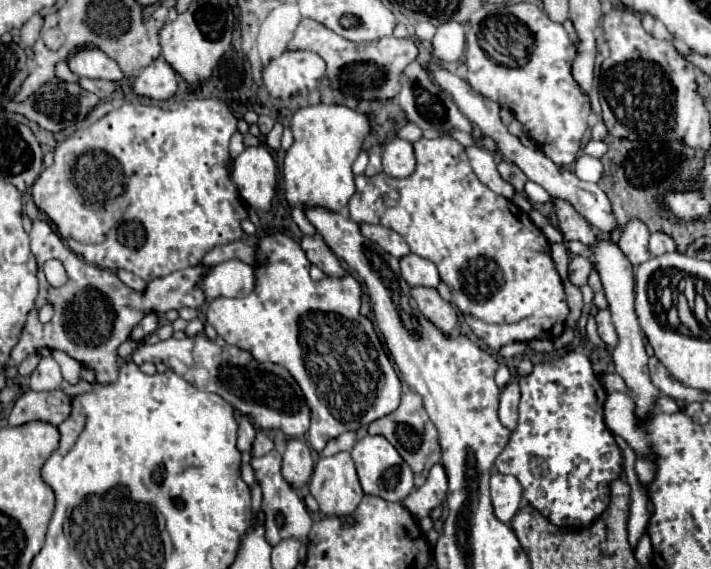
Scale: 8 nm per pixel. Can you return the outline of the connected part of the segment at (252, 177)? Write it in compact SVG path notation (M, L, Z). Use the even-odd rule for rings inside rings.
M247 147L233 161L233 181L249 207L257 211L271 209L277 185L277 165L265 147Z

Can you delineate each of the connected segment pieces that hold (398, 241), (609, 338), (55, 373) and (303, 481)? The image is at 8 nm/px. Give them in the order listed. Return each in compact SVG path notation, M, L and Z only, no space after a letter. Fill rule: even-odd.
M363 223L361 225L361 233L363 233L363 237L375 241L381 249L385 249L387 253L391 253L397 259L401 259L401 257L405 257L405 255L411 253L409 251L409 245L405 243L405 239L399 233L395 233L393 229L389 229L389 227Z
M605 309L605 311L599 311L595 315L597 319L597 331L599 331L599 337L613 349L617 345L617 331L615 331L615 325L611 321L611 313Z
M41 357L37 369L29 377L29 387L33 391L53 391L63 383L61 369L53 357Z
M291 439L287 443L287 449L283 453L283 477L293 487L307 485L311 473L313 473L313 455L309 445L303 439Z

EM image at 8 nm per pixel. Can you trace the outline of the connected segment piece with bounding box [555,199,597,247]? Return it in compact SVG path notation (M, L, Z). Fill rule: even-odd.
M555 199L555 209L557 209L555 213L557 213L557 219L559 219L559 229L563 231L565 241L579 239L581 243L585 243L589 247L597 245L597 237L591 231L589 223L567 201Z

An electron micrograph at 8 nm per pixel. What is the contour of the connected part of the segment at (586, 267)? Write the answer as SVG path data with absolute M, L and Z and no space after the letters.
M581 255L573 257L571 263L569 263L569 279L571 279L571 283L577 285L577 287L583 287L587 283L587 277L589 277L591 269L593 269L593 265L591 265L591 261L587 257L581 257Z

